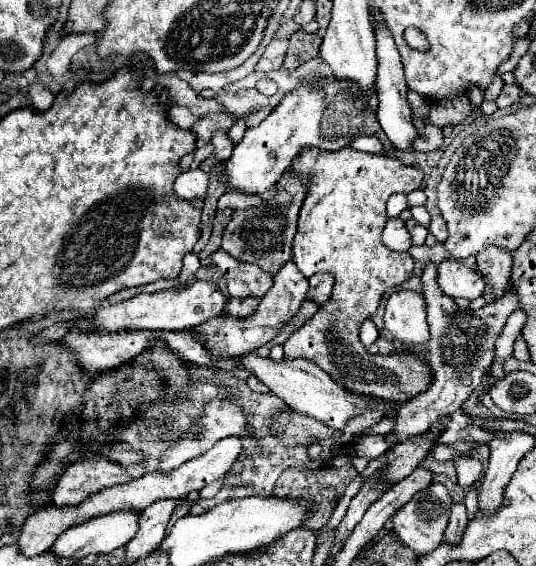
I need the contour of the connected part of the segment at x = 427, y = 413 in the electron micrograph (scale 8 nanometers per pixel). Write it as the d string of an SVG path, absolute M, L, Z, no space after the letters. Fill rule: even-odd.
M428 261L424 265L420 279L422 279L422 295L426 299L426 319L430 325L426 363L430 367L432 379L426 391L418 393L416 397L398 407L394 433L402 439L428 431L430 423L434 423L438 417L450 415L460 409L460 405L480 385L482 375L490 367L494 359L494 341L502 331L502 327L506 325L506 319L512 315L512 311L518 309L518 297L514 289L508 289L498 299L498 303L486 305L478 311L460 309L454 299L442 293L438 285L438 265L434 261Z

